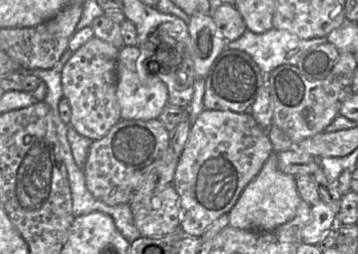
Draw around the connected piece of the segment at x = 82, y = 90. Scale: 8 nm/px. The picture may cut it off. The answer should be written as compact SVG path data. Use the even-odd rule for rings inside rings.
M92 37L72 54L61 72L63 95L71 109L69 125L91 140L105 136L121 119L121 108L116 98L119 51L111 43Z

